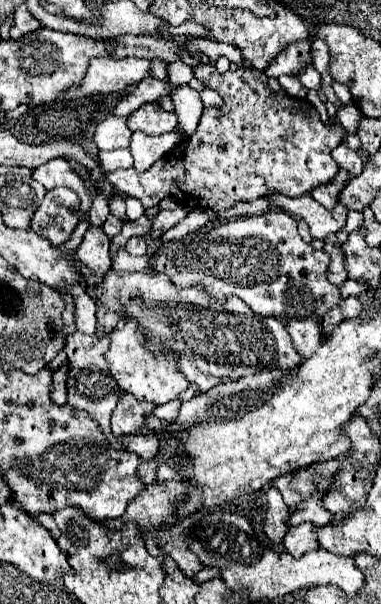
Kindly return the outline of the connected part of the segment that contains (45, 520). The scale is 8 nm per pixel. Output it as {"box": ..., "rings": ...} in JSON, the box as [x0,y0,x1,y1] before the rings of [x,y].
{"box":[34,513,60,539],"rings":[[[44,513],[44,515],[36,515],[34,519],[36,519],[38,523],[42,523],[42,525],[50,531],[50,535],[52,535],[54,539],[60,537],[60,529],[58,529],[58,525],[56,525],[56,521],[54,521],[52,515],[46,515],[46,513]]]}

